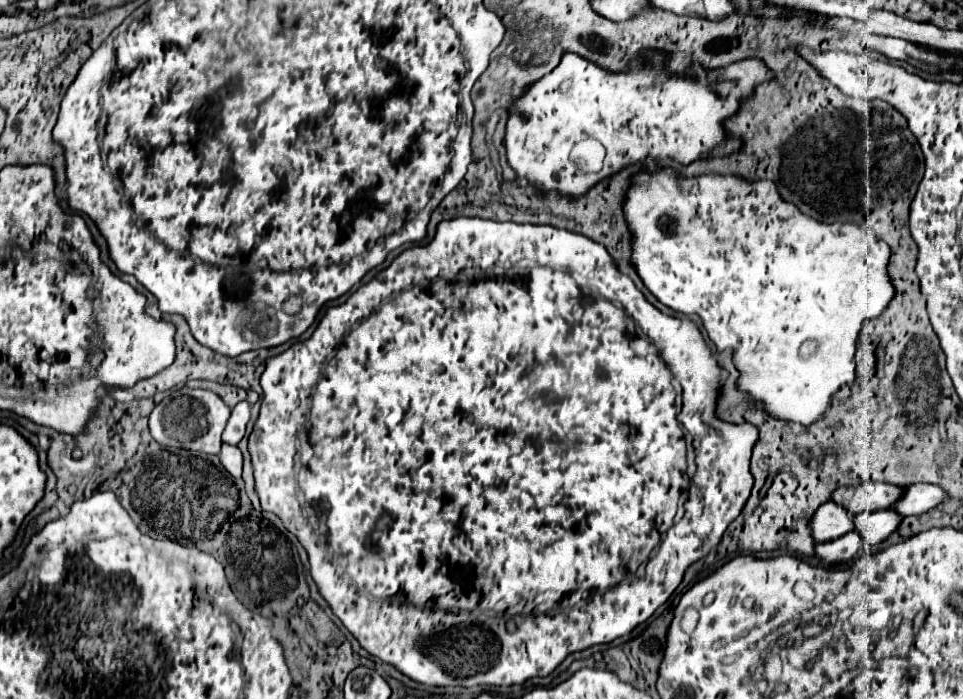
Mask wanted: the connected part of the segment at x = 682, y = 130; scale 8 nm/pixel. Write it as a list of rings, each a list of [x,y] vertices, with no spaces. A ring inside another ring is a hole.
[[[563,52],[561,62],[555,66],[553,72],[545,74],[543,78],[535,80],[533,84],[525,86],[523,94],[513,100],[507,108],[509,118],[505,126],[505,158],[507,164],[515,170],[517,178],[525,178],[531,186],[537,188],[539,194],[547,194],[555,190],[561,196],[583,196],[593,188],[599,180],[617,174],[619,170],[627,168],[629,164],[641,162],[647,156],[655,158],[673,158],[679,164],[691,164],[701,160],[701,156],[713,156],[713,152],[721,152],[721,156],[729,156],[729,152],[737,152],[741,148],[741,138],[729,136],[725,132],[723,122],[737,114],[741,100],[749,98],[761,82],[769,80],[773,72],[769,72],[767,64],[757,58],[739,60],[725,68],[705,70],[699,64],[691,62],[685,72],[669,74],[667,72],[669,56],[665,52],[641,52],[639,60],[629,60],[627,72],[611,72],[605,70],[587,58]],[[717,82],[735,82],[735,88],[729,96],[721,98],[717,92],[711,90],[711,84]],[[585,138],[595,138],[603,142],[607,148],[604,167],[601,174],[583,174],[569,162],[569,150]]]

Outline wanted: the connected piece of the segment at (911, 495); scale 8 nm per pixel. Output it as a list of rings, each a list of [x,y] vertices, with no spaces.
[[[911,484],[905,486],[905,496],[901,496],[891,510],[901,516],[919,516],[935,508],[945,498],[947,494],[935,484]]]

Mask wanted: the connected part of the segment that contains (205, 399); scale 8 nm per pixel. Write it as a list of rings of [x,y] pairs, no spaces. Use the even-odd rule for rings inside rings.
[[[179,388],[173,390],[165,400],[161,400],[151,416],[149,416],[149,430],[151,436],[163,446],[175,446],[185,450],[197,450],[203,454],[219,454],[221,450],[221,432],[229,420],[231,408],[211,390],[189,390]]]

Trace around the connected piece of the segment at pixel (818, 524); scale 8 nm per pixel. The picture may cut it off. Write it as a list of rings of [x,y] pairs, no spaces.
[[[825,502],[813,514],[809,528],[811,528],[813,540],[817,540],[817,544],[827,542],[827,540],[835,540],[835,538],[853,530],[853,516],[849,516],[847,510],[841,508],[839,504]]]

